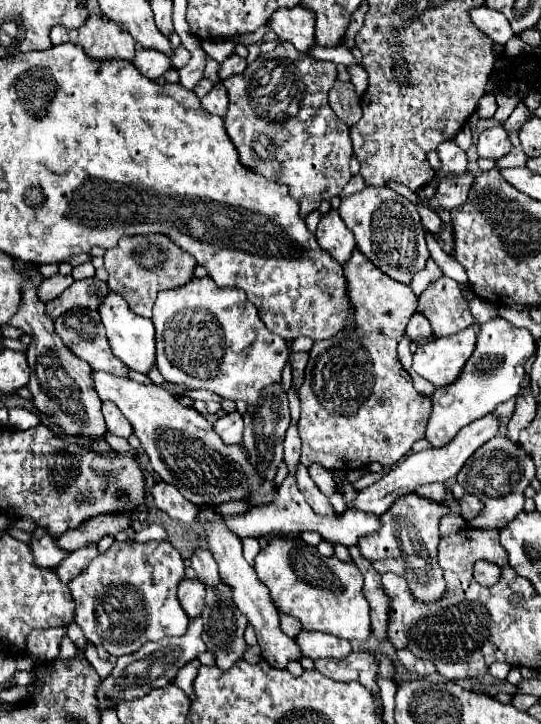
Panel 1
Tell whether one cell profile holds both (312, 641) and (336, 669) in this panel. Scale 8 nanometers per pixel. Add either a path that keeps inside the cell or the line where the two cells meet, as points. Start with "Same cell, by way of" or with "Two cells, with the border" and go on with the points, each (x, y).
Two cells, with the border (314, 661), (315, 659), (319, 660), (328, 658), (336, 660), (346, 659), (353, 652)

